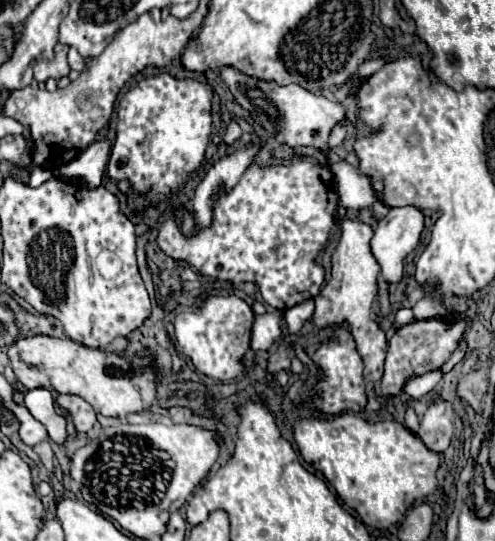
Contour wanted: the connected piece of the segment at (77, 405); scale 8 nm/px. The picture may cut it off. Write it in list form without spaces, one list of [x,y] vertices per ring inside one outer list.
[[[57,394],[55,402],[59,408],[63,408],[71,416],[77,432],[87,432],[97,422],[95,410],[91,408],[91,404],[87,404],[83,398],[79,398],[75,394]]]

